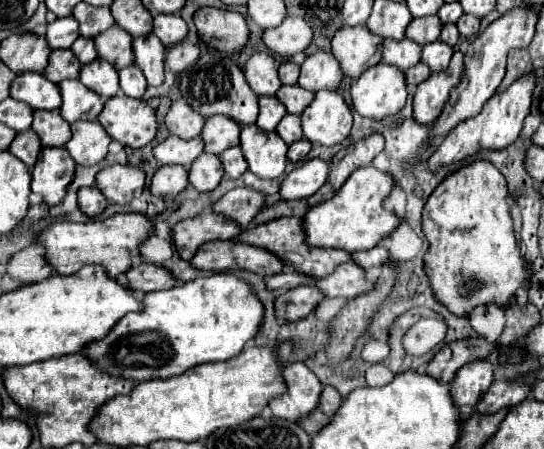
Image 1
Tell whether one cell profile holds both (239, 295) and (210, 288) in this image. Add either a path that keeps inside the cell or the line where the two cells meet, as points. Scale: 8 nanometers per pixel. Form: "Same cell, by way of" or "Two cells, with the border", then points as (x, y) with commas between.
Same cell, by way of (240, 289)

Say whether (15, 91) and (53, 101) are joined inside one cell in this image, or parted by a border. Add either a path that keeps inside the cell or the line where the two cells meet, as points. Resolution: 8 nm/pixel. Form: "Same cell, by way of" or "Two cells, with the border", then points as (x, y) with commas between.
Same cell, by way of (20, 95), (45, 104)

